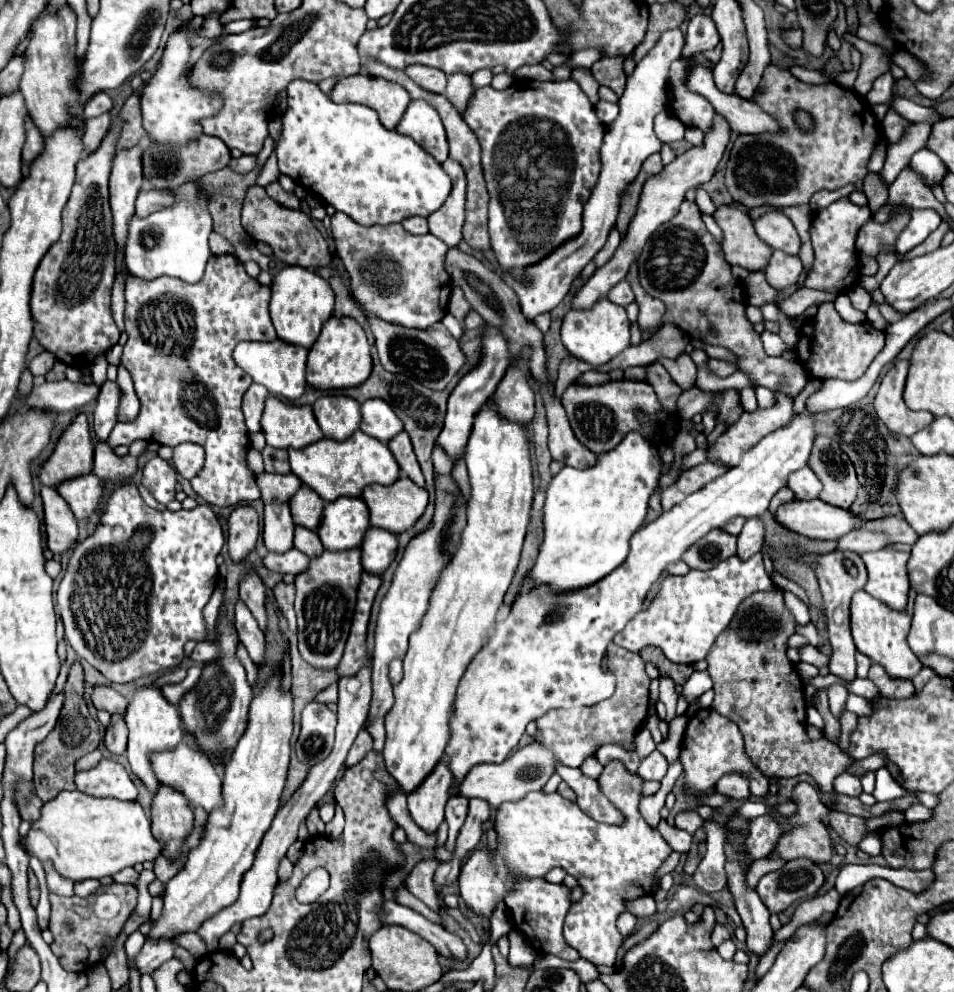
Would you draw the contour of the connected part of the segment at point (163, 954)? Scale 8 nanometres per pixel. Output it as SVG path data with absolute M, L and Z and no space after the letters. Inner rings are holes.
M147 938L145 946L141 948L141 954L137 956L137 968L141 974L151 974L155 968L159 968L163 962L171 960L175 954L175 940L169 938Z

